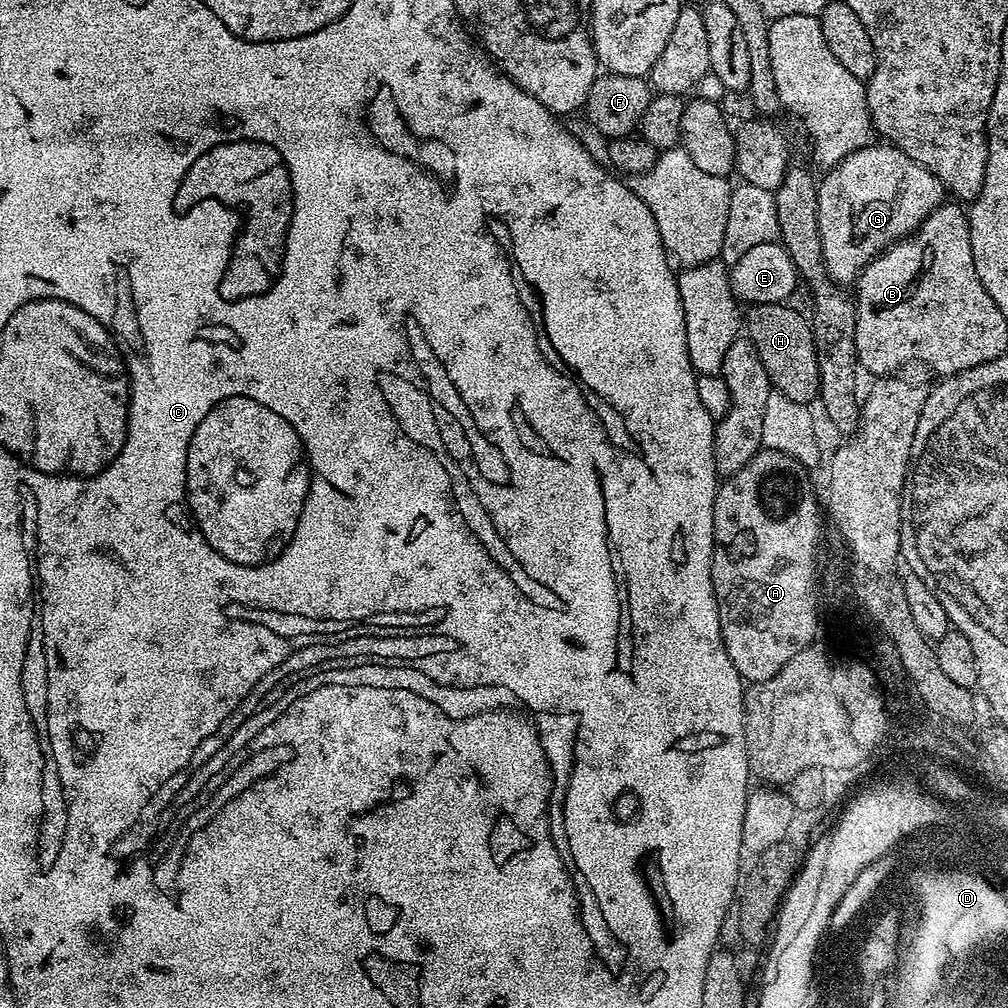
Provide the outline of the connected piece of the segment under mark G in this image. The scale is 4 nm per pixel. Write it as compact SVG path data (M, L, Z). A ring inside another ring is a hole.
M873 142L865 148L854 150L844 160L827 169L819 181L818 194L818 234L822 242L824 271L831 280L841 286L855 285L860 279L860 271L875 256L886 251L891 244L902 240L916 231L918 226L935 208L945 203L944 183L929 168L914 162L906 153L887 142Z

